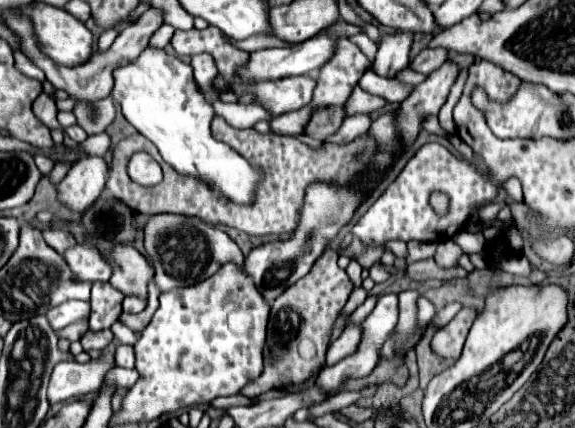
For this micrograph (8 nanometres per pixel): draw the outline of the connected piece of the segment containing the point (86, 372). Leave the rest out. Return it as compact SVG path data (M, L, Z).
M111 342L98 360L91 360L88 364L78 362L58 362L50 376L48 384L48 402L66 402L70 398L96 392L102 386L102 380L108 370L115 364L116 345Z

